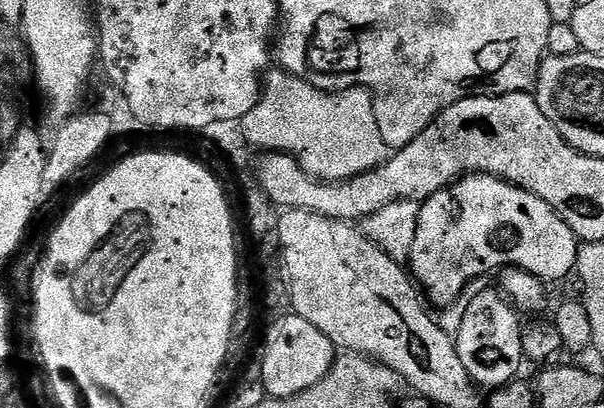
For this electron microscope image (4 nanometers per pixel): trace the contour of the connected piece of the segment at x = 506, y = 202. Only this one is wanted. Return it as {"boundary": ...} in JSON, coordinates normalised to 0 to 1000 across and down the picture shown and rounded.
{"boundary":[[[793,422],[755,441],[697,500],[692,566],[687,571],[675,654],[707,735],[725,752],[742,752],[781,689],[815,667],[825,669],[839,652],[864,657],[904,694],[934,684],[945,664],[955,662],[954,632],[960,598],[962,588],[955,586],[944,551],[937,551],[930,529],[897,485],[864,466],[853,449]]]}

